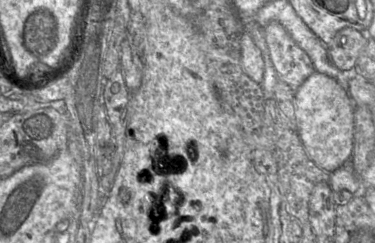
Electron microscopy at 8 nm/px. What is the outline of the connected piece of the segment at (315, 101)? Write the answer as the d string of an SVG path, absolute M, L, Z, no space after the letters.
M315 71L294 92L296 131L310 159L327 173L348 163L353 154L354 104L333 78Z

